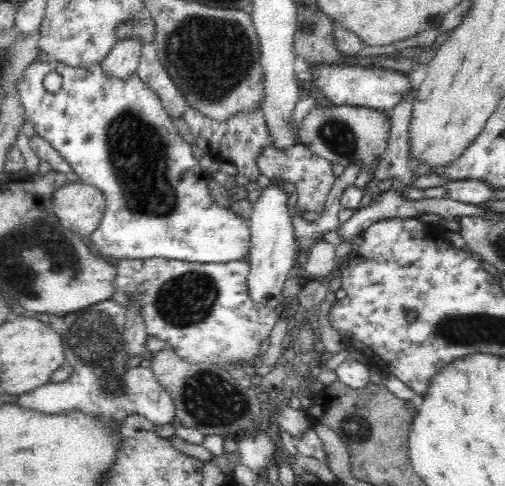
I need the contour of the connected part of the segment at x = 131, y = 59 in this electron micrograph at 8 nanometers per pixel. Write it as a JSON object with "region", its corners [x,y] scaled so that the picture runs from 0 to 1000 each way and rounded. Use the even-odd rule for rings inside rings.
{"region":[[[248,78],[228,86],[204,119],[200,136],[208,152],[232,160],[251,160],[269,148],[281,109],[283,84],[273,78]]]}

